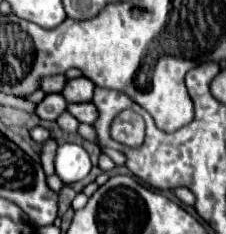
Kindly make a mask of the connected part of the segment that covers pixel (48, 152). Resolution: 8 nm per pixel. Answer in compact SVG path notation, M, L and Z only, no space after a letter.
M49 138L42 147L41 164L47 176L53 175L55 173L54 157L57 147L58 144L52 138Z

